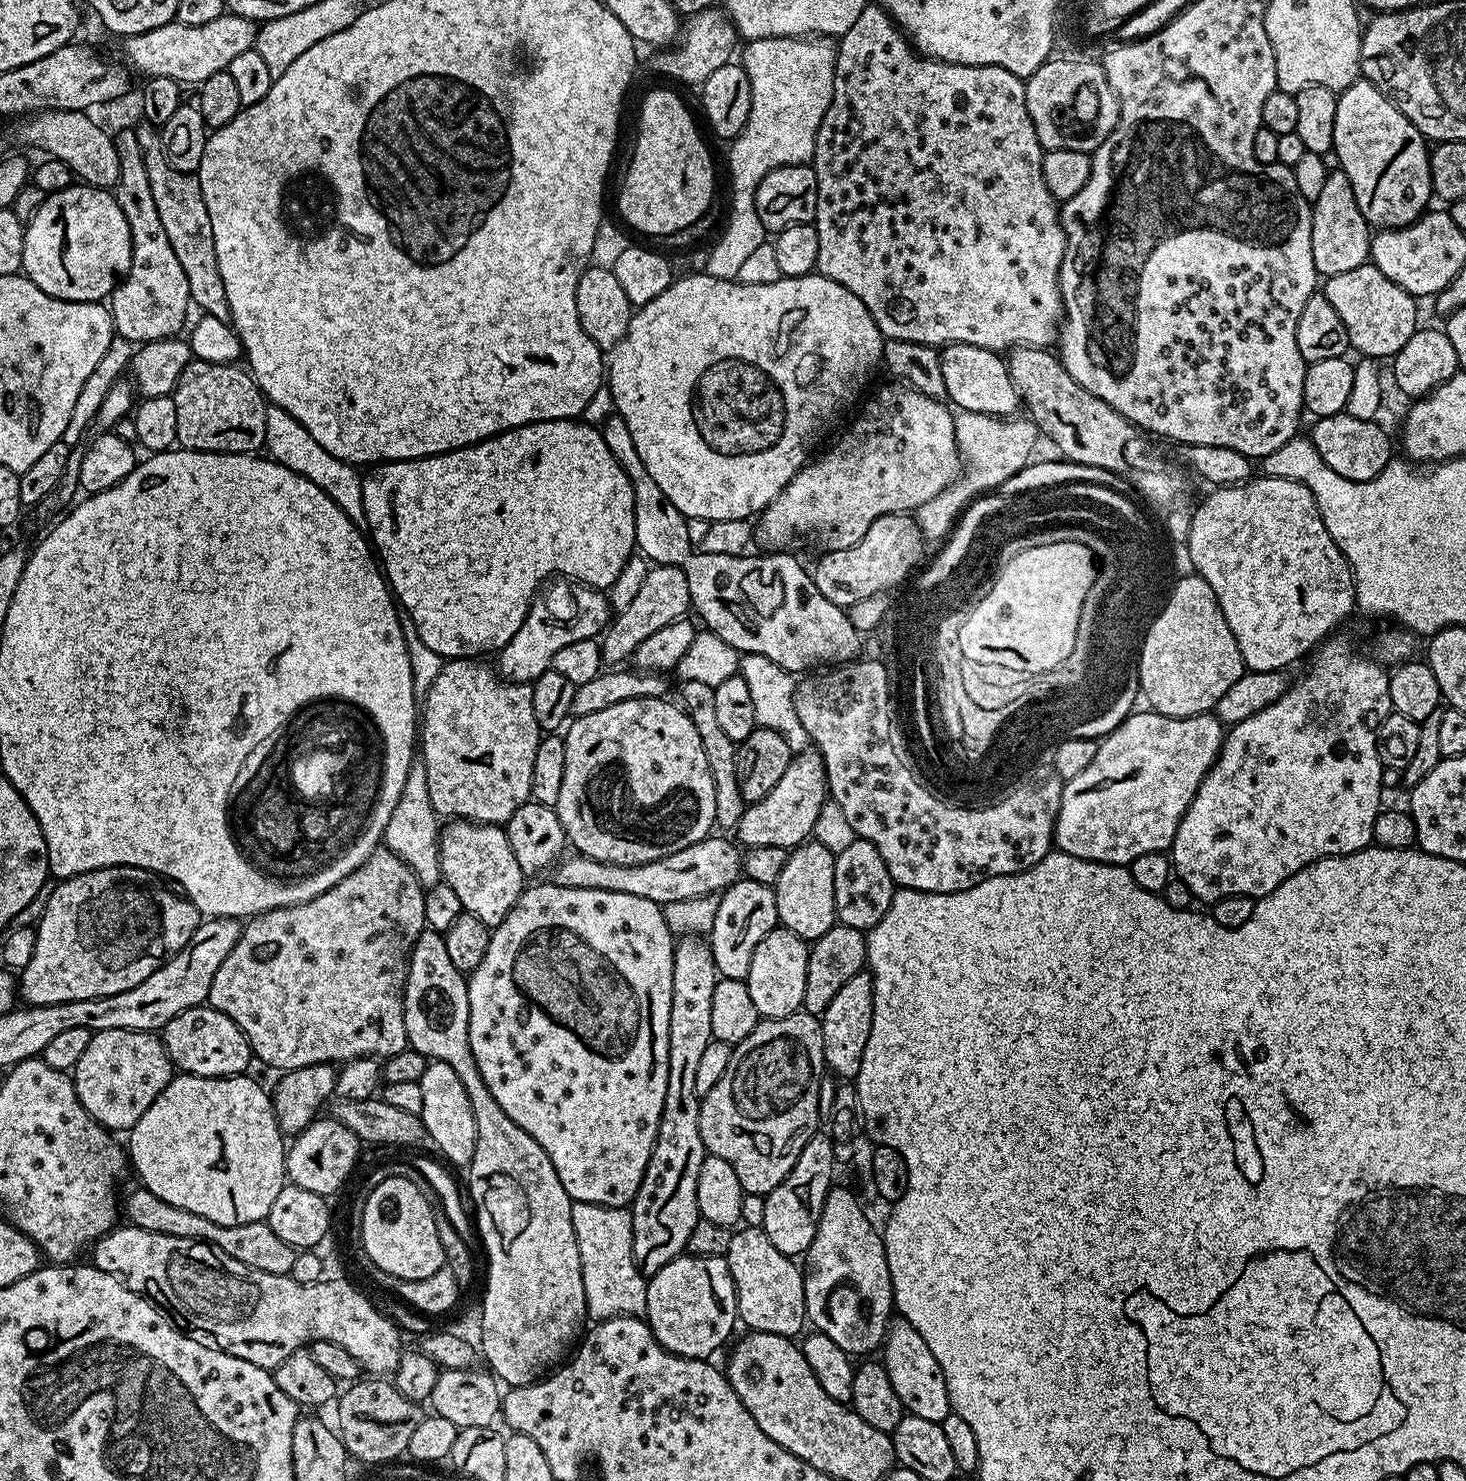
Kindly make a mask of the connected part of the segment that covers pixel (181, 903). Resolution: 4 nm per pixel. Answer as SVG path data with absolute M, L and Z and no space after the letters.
M114 866L113 868L99 868L93 872L83 872L72 876L69 880L59 881L55 885L53 893L45 904L44 913L41 914L39 923L35 925L36 945L34 946L34 958L23 968L18 976L18 996L28 1006L50 1006L62 1002L74 1002L82 998L102 998L110 994L122 994L122 990L130 990L130 986L138 986L145 978L150 978L154 970L161 968L171 956L177 956L179 952L190 942L194 930L198 930L202 923L200 913L192 901L185 898L179 891L173 890L165 884L155 872L147 872L134 866Z

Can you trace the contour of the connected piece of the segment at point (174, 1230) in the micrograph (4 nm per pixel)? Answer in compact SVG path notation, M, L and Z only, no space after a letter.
M136 1186L136 1189L128 1197L123 1197L122 1208L126 1216L132 1219L129 1221L137 1228L150 1230L154 1234L170 1234L174 1238L203 1240L204 1243L212 1245L213 1248L221 1248L223 1252L230 1254L230 1258L238 1258L238 1262L250 1266L254 1270L262 1270L266 1274L287 1276L294 1266L297 1249L291 1248L286 1242L282 1242L282 1238L278 1238L278 1234L274 1234L274 1230L270 1230L270 1226L266 1222L250 1222L249 1224L239 1224L238 1226L215 1224L198 1214L190 1214L190 1210L182 1210L178 1206L170 1206L170 1202L162 1202L162 1198L158 1198L149 1188L143 1186Z

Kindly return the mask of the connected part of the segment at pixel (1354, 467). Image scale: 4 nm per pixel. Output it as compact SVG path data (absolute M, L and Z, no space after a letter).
M1345 411L1333 416L1322 416L1315 421L1310 439L1318 450L1322 462L1334 470L1334 474L1342 474L1342 478L1350 478L1358 482L1373 480L1393 459L1390 436L1383 432L1375 420L1362 421L1352 418Z

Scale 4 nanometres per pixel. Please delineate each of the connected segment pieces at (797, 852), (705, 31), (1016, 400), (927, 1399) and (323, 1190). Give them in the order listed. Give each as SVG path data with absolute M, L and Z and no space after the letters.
M805 842L799 848L789 851L786 866L782 866L782 874L778 874L774 885L777 921L803 940L814 941L837 923L834 902L835 865L835 855L826 850L826 846Z
M713 6L700 12L696 12L695 15L689 17L685 21L681 31L678 42L678 45L680 44L680 46L675 45L674 47L659 51L662 53L657 56L654 64L658 71L684 84L696 84L696 86L702 86L706 79L710 78L711 74L714 74L715 70L718 70L721 66L731 63L731 60L733 59L732 54L736 48L736 44L738 48L739 42L739 35L727 13L724 12L723 9Z
M946 344L939 349L939 354L942 378L946 381L948 391L947 399L959 411L974 411L978 415L1008 418L1016 412L1016 407L1021 407L1020 395L1010 378L1005 357L1001 353L992 352L982 346Z
M902 1318L893 1319L888 1325L888 1334L884 1337L883 1352L882 1363L890 1378L890 1386L894 1386L894 1394L898 1394L905 1413L926 1418L935 1424L945 1420L950 1415L946 1382L942 1378L938 1358L930 1354L930 1346L926 1346L922 1334L918 1334L918 1330L910 1326L910 1322Z
M317 1118L301 1132L295 1133L293 1140L296 1141L293 1144L291 1141L286 1148L286 1176L291 1183L302 1186L302 1190L332 1198L347 1185L353 1175L352 1167L360 1156L362 1141L336 1119L327 1119Z

